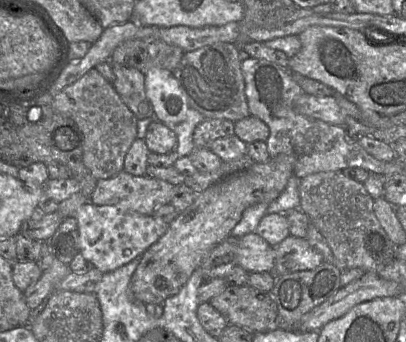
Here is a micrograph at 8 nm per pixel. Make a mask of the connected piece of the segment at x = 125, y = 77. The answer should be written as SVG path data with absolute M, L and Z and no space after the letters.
M112 64L114 89L138 120L154 117L151 102L145 93L145 74L141 71Z

